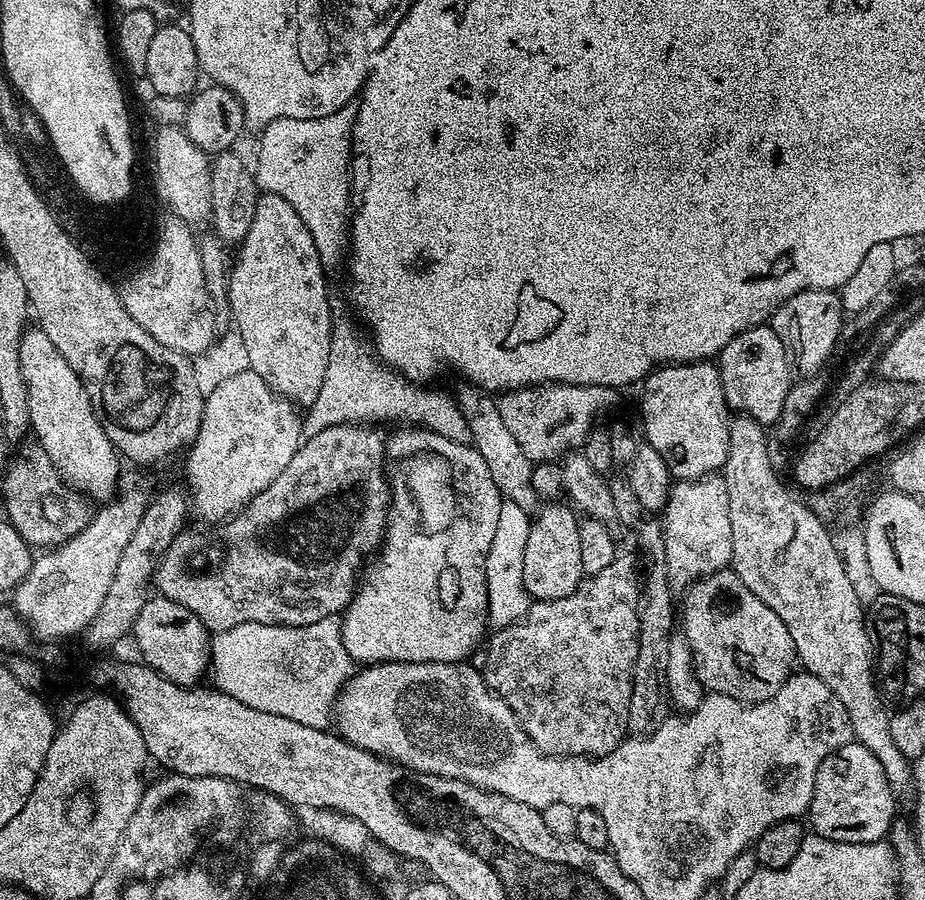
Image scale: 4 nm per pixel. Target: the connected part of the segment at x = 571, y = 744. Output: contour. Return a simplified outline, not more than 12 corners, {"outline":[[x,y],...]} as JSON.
{"outline":[[617,554],[482,663],[546,756],[626,739],[641,569]]}

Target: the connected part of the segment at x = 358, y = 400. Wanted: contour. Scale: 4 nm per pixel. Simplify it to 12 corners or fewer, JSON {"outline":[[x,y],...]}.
{"outline":[[337,315],[303,435],[400,420],[471,441],[451,395],[389,368]]}

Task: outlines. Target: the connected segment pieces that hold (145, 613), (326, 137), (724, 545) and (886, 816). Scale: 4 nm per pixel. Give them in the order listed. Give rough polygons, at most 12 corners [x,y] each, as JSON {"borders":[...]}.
{"borders":[[[157,595],[132,625],[139,659],[192,686],[210,664],[210,633]],[[356,104],[259,133],[257,189],[286,198],[321,261],[350,244]],[[723,475],[673,483],[662,527],[668,584],[732,563]],[[855,742],[820,763],[811,831],[879,844],[894,790]]]}

